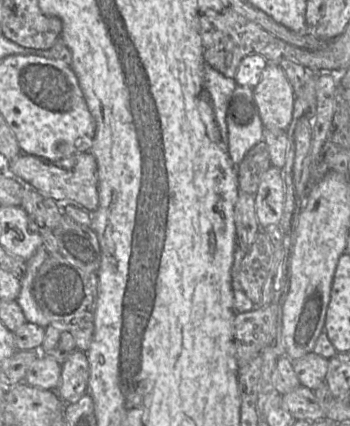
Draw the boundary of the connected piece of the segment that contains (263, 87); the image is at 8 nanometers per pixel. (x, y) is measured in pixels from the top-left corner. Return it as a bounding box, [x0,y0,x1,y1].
[253,63,295,131]

